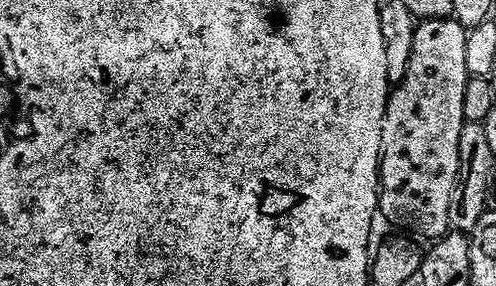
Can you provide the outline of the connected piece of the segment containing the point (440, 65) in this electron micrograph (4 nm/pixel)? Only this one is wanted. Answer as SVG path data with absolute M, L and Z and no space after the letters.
M433 17L423 19L416 24L415 34L413 35L413 51L409 55L409 67L405 75L390 90L387 98L387 110L383 116L383 123L379 127L381 137L381 147L379 148L379 208L377 210L380 218L384 217L391 225L396 225L396 230L402 231L407 235L414 235L416 238L431 237L438 239L448 232L451 220L449 219L449 199L457 179L459 170L459 152L457 151L457 139L461 139L461 127L463 126L463 112L461 111L461 98L465 96L465 83L469 76L465 67L465 39L467 30L451 17Z

